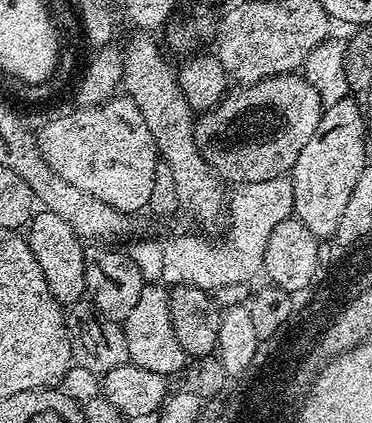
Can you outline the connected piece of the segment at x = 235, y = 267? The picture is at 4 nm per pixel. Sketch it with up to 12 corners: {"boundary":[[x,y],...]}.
{"boundary":[[290,177],[244,182],[218,246],[163,242],[168,287],[216,292],[263,274],[269,232],[292,217]]}

